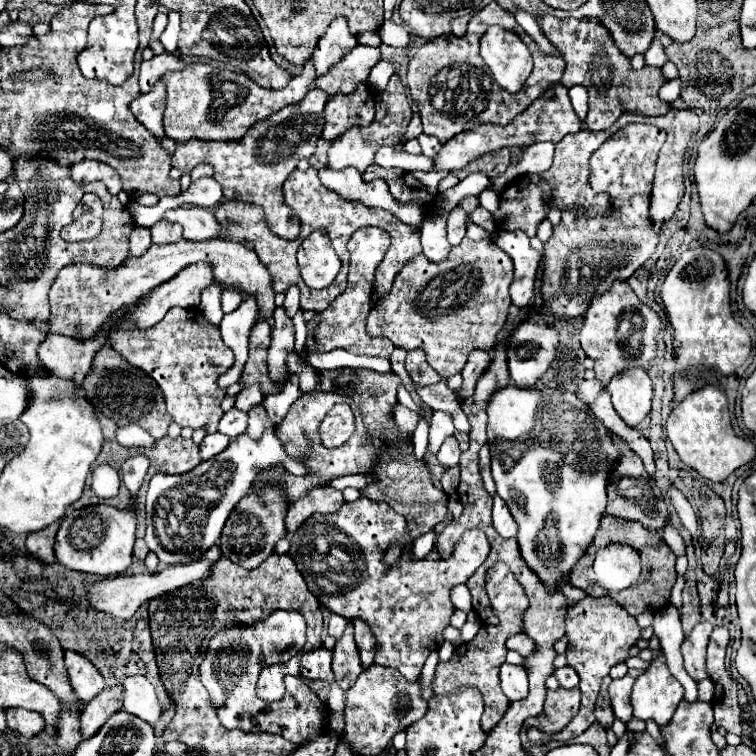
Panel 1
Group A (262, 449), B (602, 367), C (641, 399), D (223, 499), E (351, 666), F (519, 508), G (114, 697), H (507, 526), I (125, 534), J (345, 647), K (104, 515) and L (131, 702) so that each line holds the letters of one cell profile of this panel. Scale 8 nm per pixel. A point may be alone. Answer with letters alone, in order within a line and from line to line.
A D
B
C
E J
F
G
H
I K
L

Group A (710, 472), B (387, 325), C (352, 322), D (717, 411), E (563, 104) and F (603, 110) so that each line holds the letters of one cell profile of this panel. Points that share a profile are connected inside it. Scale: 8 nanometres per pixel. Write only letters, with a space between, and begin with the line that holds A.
A D
B
C
E
F

